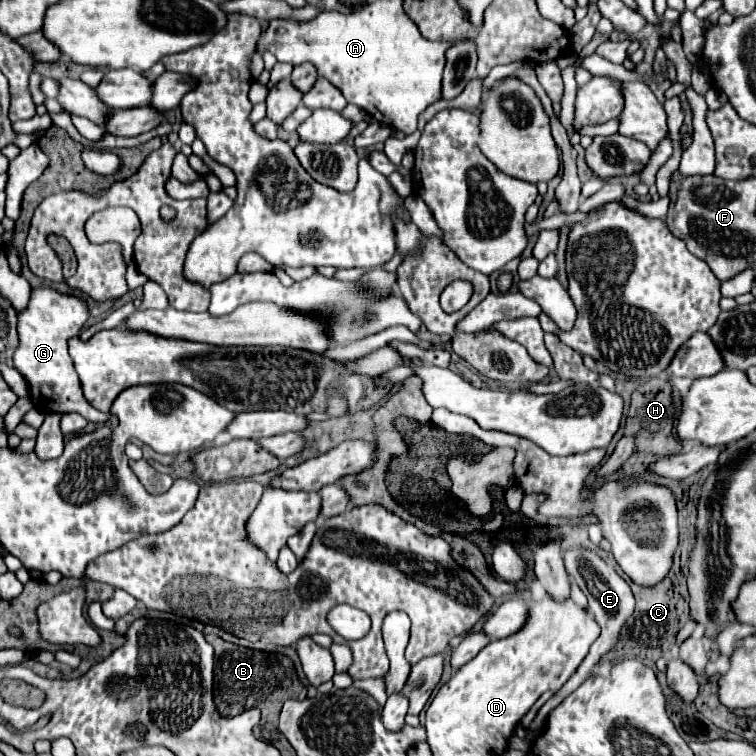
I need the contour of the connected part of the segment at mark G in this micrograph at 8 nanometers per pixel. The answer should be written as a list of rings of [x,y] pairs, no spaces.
[[[43,287],[33,289],[29,307],[19,315],[19,349],[13,355],[15,369],[29,383],[31,399],[37,409],[45,413],[81,413],[91,423],[105,423],[109,413],[95,411],[83,397],[81,383],[75,377],[73,361],[67,353],[67,339],[79,335],[85,321],[89,319],[89,309],[85,299],[77,295],[65,295],[57,289]]]

